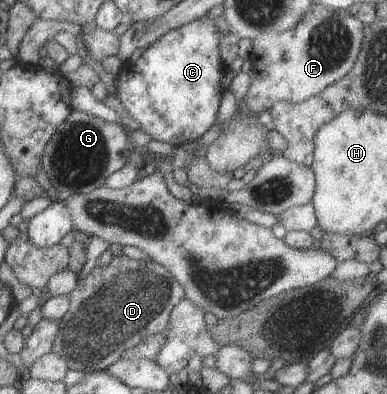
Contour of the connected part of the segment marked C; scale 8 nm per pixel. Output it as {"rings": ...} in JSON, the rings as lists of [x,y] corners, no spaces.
{"rings":[[[210,16],[194,20],[182,28],[168,32],[162,40],[152,44],[142,56],[134,62],[123,62],[118,76],[118,94],[124,110],[140,124],[140,130],[150,134],[156,141],[167,142],[182,147],[187,142],[195,142],[202,138],[218,120],[222,96],[226,88],[222,86],[222,78],[229,66],[220,56],[222,32]]]}

